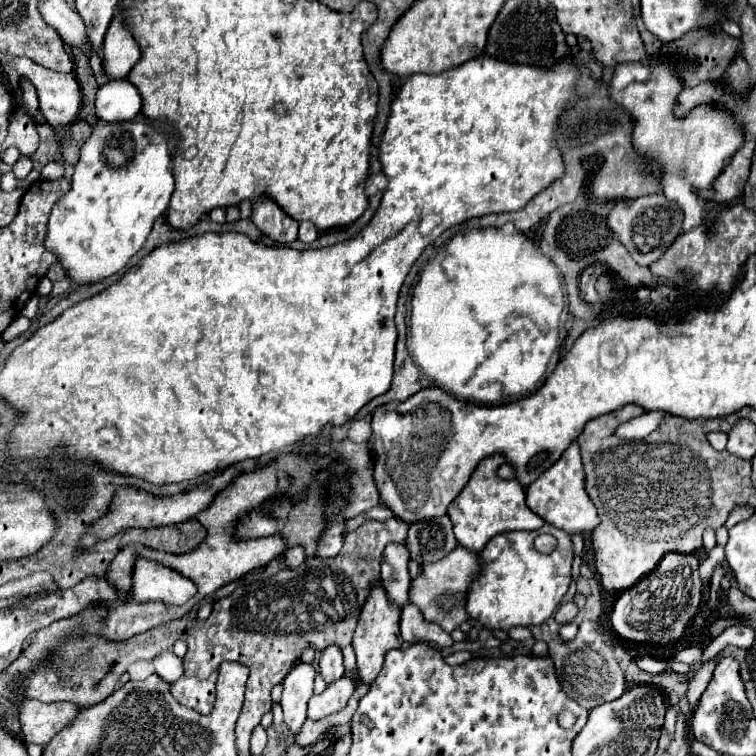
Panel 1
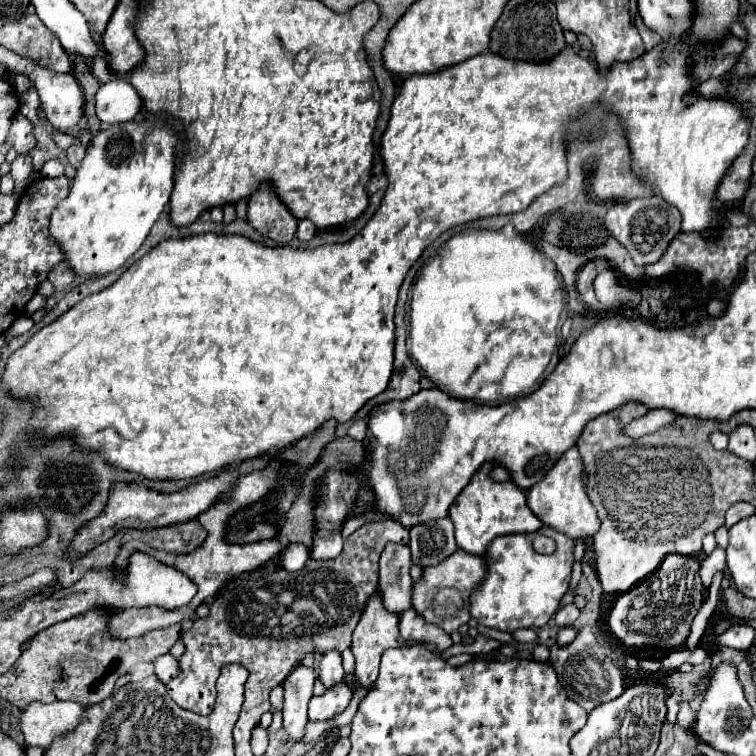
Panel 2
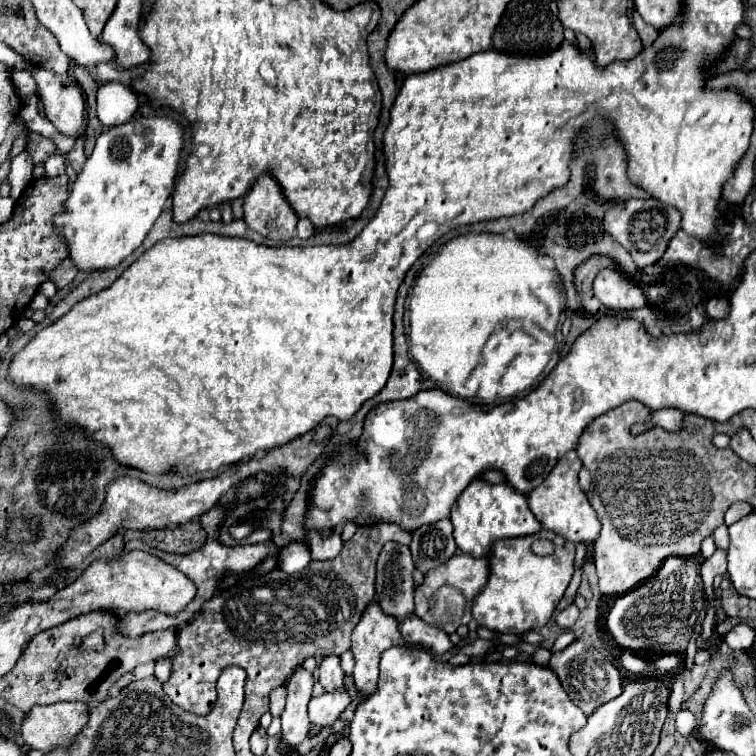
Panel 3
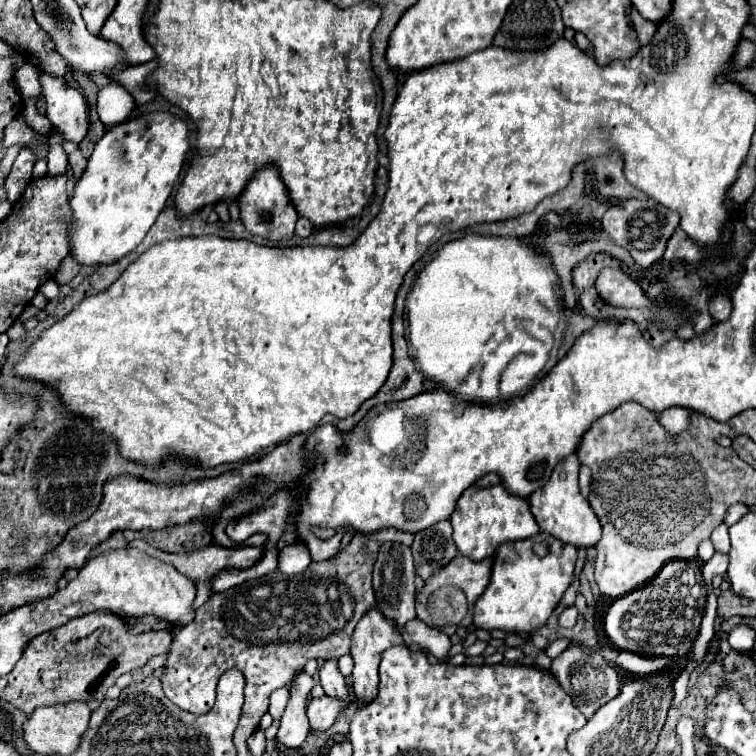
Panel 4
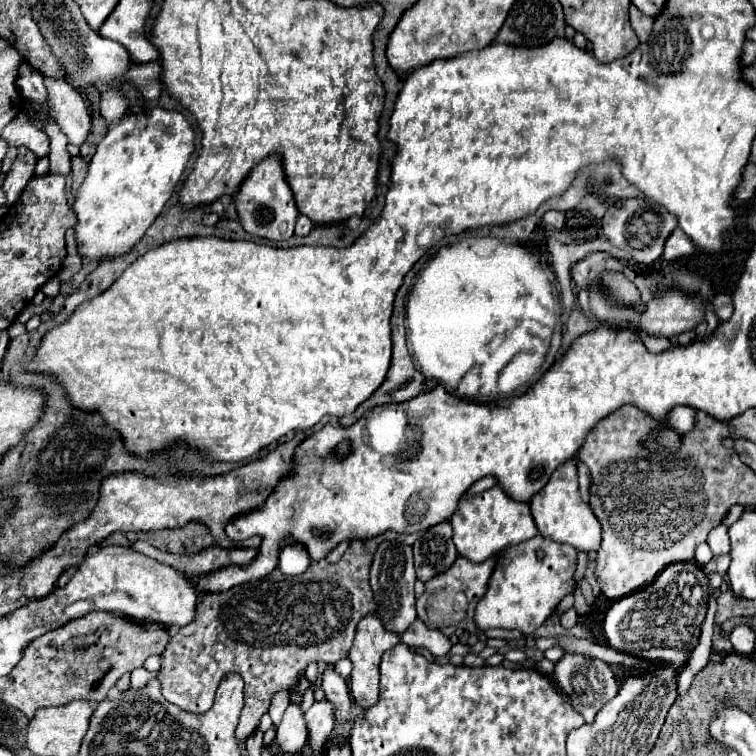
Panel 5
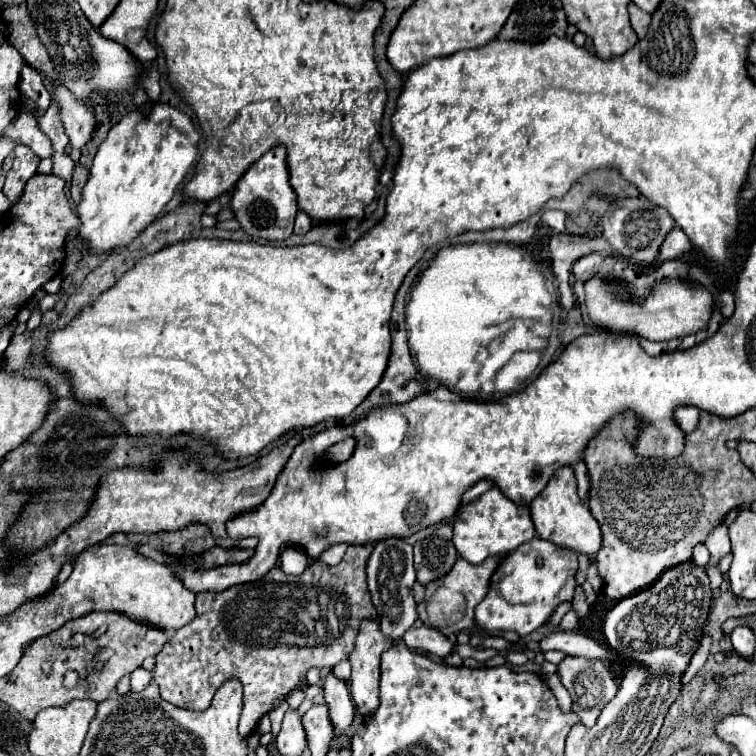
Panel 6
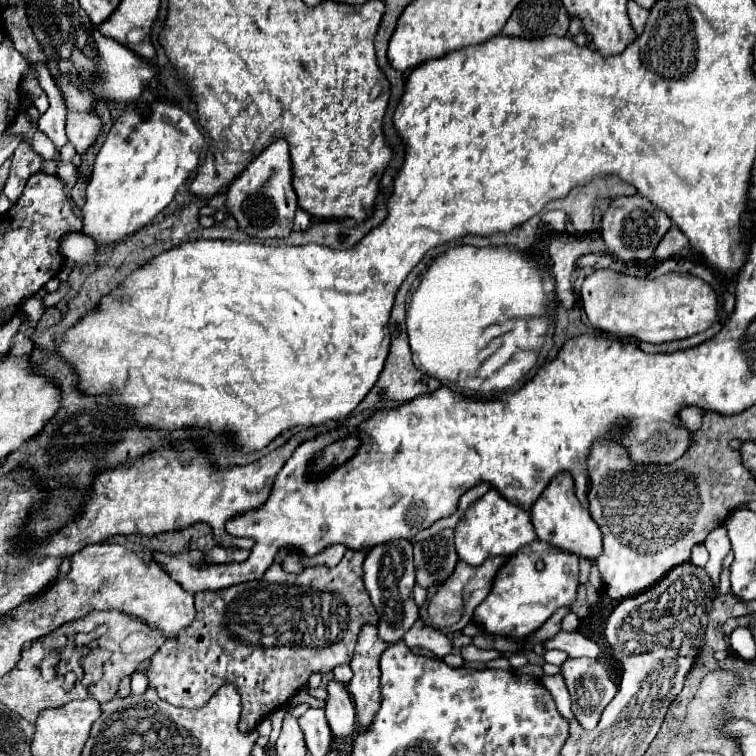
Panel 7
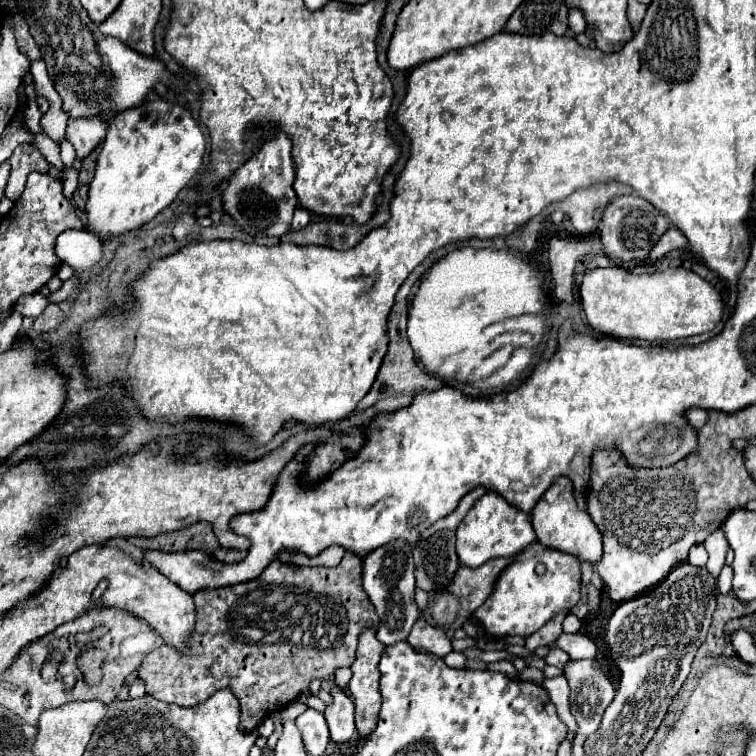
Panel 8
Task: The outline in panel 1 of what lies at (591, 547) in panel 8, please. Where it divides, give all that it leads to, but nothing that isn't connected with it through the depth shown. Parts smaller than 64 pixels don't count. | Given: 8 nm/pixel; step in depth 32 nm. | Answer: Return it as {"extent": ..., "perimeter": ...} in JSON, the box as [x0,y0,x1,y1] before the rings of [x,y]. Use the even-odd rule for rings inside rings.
{"extent":[526,442,598,536],"perimeter":[[[574,442],[550,470],[546,470],[534,484],[526,488],[526,504],[546,524],[556,526],[568,532],[570,536],[594,532],[598,524],[598,514],[596,514],[596,506],[590,502],[584,490],[584,468],[578,452],[578,442]]]}

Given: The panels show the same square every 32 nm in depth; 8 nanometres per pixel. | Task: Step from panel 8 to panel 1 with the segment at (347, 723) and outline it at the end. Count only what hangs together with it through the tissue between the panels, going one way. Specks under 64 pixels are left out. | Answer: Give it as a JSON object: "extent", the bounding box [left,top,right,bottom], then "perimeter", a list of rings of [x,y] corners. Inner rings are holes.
{"extent":[318,646,344,684],"perimeter":[[[336,646],[326,648],[326,650],[320,654],[318,668],[320,668],[320,676],[324,678],[326,684],[330,684],[332,680],[338,680],[340,676],[344,676],[344,666],[342,666],[342,652],[340,652],[340,648],[336,648]]]}

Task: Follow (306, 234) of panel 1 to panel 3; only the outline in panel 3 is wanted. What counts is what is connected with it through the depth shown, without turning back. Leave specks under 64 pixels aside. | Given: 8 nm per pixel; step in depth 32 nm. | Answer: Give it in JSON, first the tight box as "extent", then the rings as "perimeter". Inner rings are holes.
{"extent":[296,218,314,240],"perimeter":[[[300,218],[298,226],[296,226],[296,232],[298,232],[298,238],[306,240],[306,238],[310,238],[314,234],[314,224],[308,218]]]}

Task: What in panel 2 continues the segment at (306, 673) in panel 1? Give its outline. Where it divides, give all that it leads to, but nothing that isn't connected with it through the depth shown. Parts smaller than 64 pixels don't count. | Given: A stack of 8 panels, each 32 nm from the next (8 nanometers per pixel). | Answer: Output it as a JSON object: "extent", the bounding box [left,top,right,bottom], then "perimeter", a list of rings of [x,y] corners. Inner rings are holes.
{"extent":[284,666,316,742],"perimeter":[[[296,666],[294,672],[284,680],[284,730],[292,742],[302,742],[304,728],[308,724],[308,702],[312,698],[312,686],[314,686],[316,674],[312,668]]]}

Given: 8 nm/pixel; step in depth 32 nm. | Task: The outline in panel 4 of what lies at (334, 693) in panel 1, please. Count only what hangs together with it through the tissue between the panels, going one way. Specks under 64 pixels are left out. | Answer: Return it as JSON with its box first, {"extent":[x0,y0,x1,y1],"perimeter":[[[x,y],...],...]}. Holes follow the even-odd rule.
{"extent":[306,696,344,734],"perimeter":[[[330,696],[313,699],[306,712],[311,732],[314,734],[321,731],[328,732],[332,728],[332,724],[336,722],[338,714],[342,712],[342,708],[344,708],[344,704]]]}

